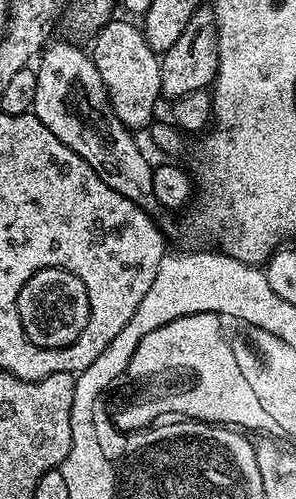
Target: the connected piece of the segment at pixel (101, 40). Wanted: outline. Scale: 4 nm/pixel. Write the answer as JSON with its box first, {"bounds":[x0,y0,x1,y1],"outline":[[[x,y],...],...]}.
{"bounds":[92,19,162,130],"outline":[[[111,19],[103,28],[97,29],[95,36],[98,37],[94,40],[92,57],[116,118],[129,130],[149,129],[155,119],[154,107],[162,96],[162,61],[159,53],[154,52],[146,41],[146,34],[137,23],[129,24],[126,20],[118,19]]]}

